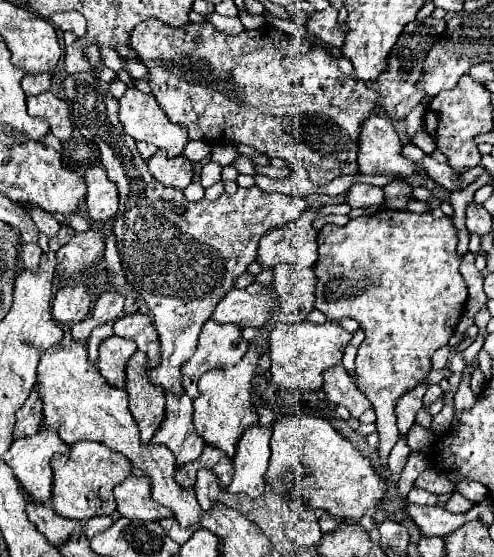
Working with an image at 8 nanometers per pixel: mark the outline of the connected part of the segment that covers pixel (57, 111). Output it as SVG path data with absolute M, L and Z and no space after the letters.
M51 92L27 96L27 112L45 118L51 124L51 134L57 136L61 142L69 140L73 132L73 122L69 118L69 108L63 100L59 100Z

